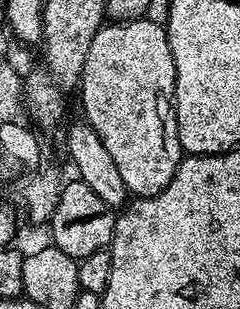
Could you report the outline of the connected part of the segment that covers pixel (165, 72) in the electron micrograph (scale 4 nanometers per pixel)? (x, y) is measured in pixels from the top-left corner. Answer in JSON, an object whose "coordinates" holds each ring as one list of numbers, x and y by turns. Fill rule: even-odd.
{"coordinates":[[148,16,130,22,110,21,103,25,88,49,80,90,81,106,85,109,84,121,92,126,99,140,103,140,103,148,107,148,111,160,115,160,115,168,119,168,119,176,123,176,123,184,127,184,130,195,146,198,163,192,163,188,171,184,183,157,177,113,173,107,175,60,171,60,171,44,164,25,152,22]]}

